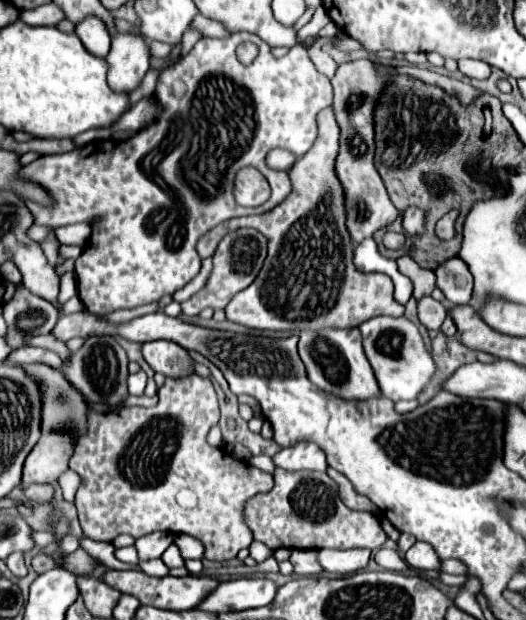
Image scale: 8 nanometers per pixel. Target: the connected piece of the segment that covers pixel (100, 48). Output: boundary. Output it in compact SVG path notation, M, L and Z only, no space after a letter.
M90 16L86 18L84 22L80 22L76 26L76 34L78 38L82 40L82 44L86 46L86 50L90 54L96 54L100 58L106 58L108 56L108 50L110 50L110 34L108 30L104 28L104 22Z

